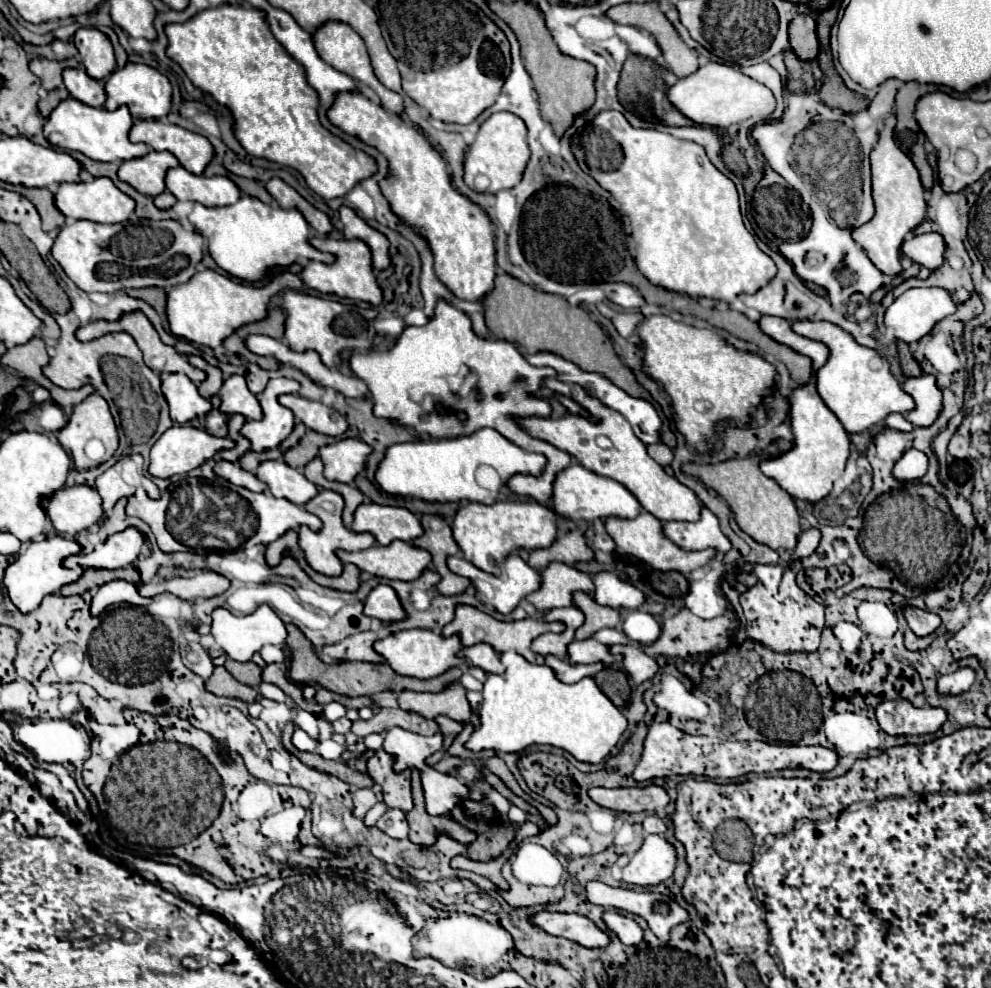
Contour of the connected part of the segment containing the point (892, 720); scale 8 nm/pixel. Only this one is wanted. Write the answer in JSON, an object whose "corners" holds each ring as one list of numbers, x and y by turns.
{"corners":[[898,699,882,701,876,717,888,735,924,735,938,731,948,715,942,707,914,707,908,699]]}

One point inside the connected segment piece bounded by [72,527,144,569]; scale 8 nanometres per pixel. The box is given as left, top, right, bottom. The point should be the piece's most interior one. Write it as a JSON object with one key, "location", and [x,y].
{"location":[121,549]}

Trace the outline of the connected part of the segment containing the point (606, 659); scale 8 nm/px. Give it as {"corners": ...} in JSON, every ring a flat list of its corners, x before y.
{"corners":[[590,637,584,641,572,641,572,645,568,645,568,661,570,663,598,663,600,661,604,665,612,665,614,655,610,653,606,645]]}

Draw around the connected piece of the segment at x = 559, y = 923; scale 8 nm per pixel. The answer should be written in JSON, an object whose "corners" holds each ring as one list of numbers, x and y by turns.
{"corners":[[542,911,532,917,532,923,542,927,546,933,566,937,584,947,596,949,596,947,606,947,610,943,610,937,606,931,600,931,594,921,590,921,588,917,578,915,578,913]]}

